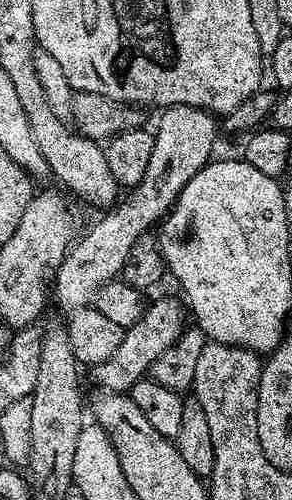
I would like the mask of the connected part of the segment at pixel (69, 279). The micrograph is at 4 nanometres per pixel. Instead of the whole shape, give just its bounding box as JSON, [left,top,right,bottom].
[53,105,219,313]

